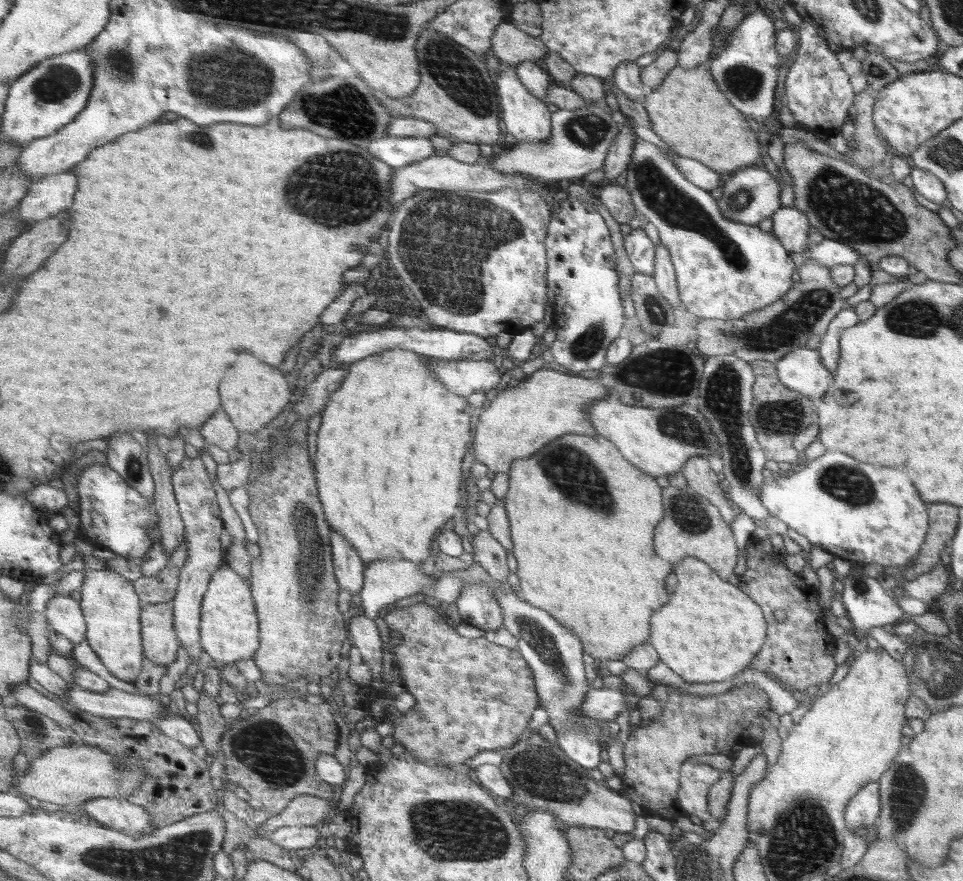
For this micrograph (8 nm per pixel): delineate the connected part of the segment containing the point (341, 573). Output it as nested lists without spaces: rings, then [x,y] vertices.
[[[333,531],[331,550],[335,558],[336,578],[340,582],[340,590],[346,590],[353,596],[358,596],[364,582],[364,564],[360,554],[348,540]]]

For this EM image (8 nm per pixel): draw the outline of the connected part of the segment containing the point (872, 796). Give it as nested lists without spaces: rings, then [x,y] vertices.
[[[868,782],[854,797],[846,810],[847,831],[860,826],[873,825],[882,812],[879,782]]]

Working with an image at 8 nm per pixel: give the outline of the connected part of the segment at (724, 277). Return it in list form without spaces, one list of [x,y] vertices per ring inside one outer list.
[[[639,137],[636,139],[632,158],[626,167],[624,188],[632,198],[636,213],[658,229],[662,244],[670,252],[680,300],[697,318],[744,318],[779,301],[791,289],[792,274],[796,274],[794,262],[780,239],[772,231],[762,232],[758,225],[742,224],[725,216],[710,191],[688,181],[672,158],[668,158],[658,146]]]

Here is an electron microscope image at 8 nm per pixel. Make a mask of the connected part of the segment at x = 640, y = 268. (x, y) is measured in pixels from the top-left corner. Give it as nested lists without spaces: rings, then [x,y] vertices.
[[[626,229],[624,248],[635,272],[653,276],[655,273],[655,246],[643,229]]]

